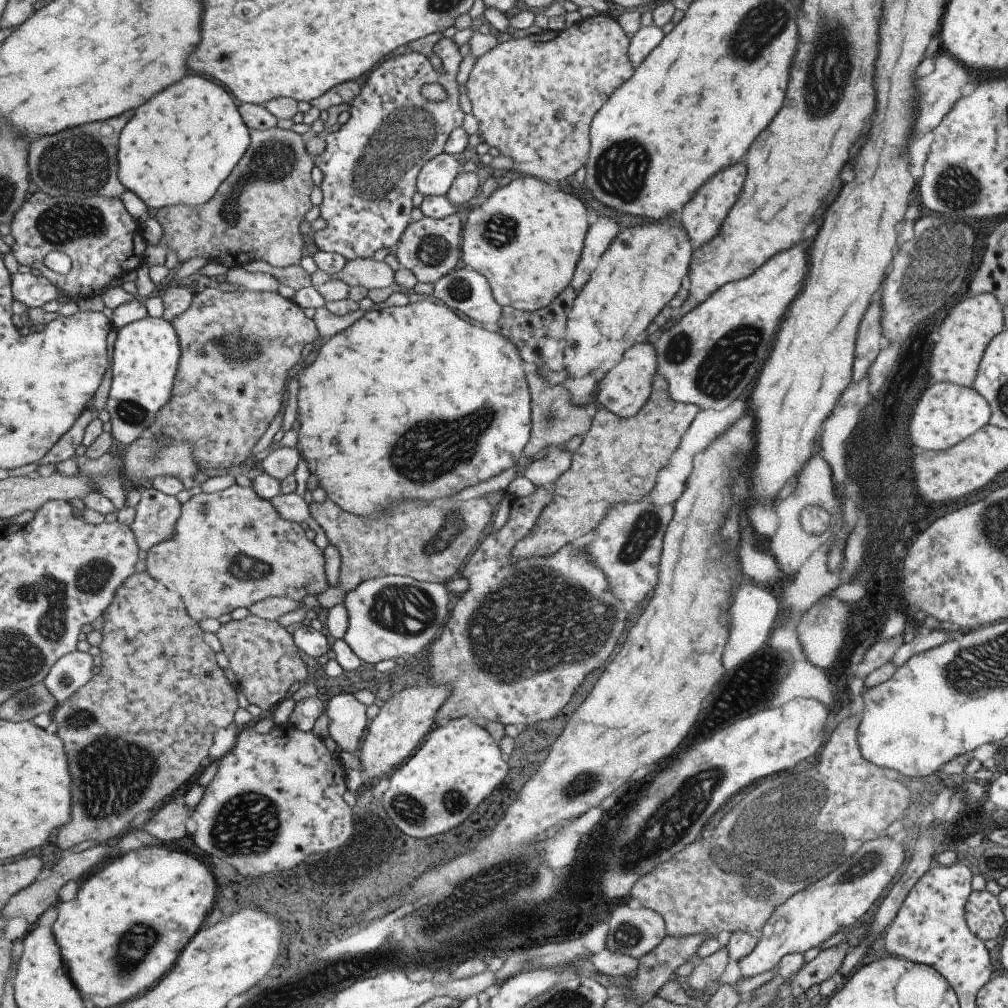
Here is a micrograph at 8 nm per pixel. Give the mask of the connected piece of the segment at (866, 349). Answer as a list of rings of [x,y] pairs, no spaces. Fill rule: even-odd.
[[[877,290],[875,298],[871,300],[869,308],[863,314],[863,320],[857,330],[857,340],[855,340],[855,358],[853,358],[853,382],[859,382],[865,372],[869,372],[873,360],[885,346],[883,342],[883,332],[881,332],[881,290]]]

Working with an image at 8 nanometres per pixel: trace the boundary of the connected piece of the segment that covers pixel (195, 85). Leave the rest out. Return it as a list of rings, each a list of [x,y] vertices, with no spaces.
[[[191,74],[135,112],[135,118],[127,124],[119,142],[119,180],[123,180],[123,186],[145,202],[147,208],[155,208],[157,212],[173,206],[207,206],[231,178],[235,166],[247,158],[247,150],[251,150],[251,126],[243,114],[239,114],[233,96],[215,80]]]

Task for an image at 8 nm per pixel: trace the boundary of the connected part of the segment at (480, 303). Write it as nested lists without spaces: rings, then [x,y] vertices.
[[[469,266],[441,278],[435,284],[433,296],[469,320],[481,324],[499,324],[503,320],[503,306],[495,300],[491,280]]]

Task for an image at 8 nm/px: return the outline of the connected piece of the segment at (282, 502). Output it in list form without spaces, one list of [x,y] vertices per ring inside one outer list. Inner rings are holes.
[[[287,494],[287,496],[277,496],[271,500],[271,504],[277,508],[277,512],[285,518],[285,520],[293,520],[293,522],[305,522],[309,526],[309,530],[315,532],[315,544],[321,548],[321,550],[327,550],[329,548],[329,542],[327,542],[327,536],[325,532],[319,528],[319,524],[313,520],[311,512],[309,512],[309,504],[305,502],[303,496],[299,494]]]

